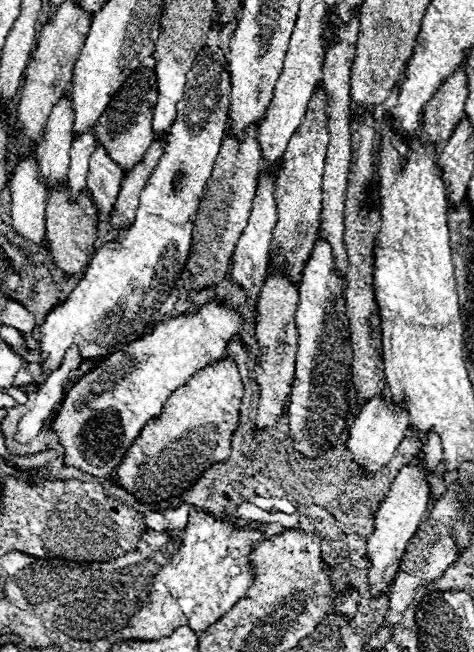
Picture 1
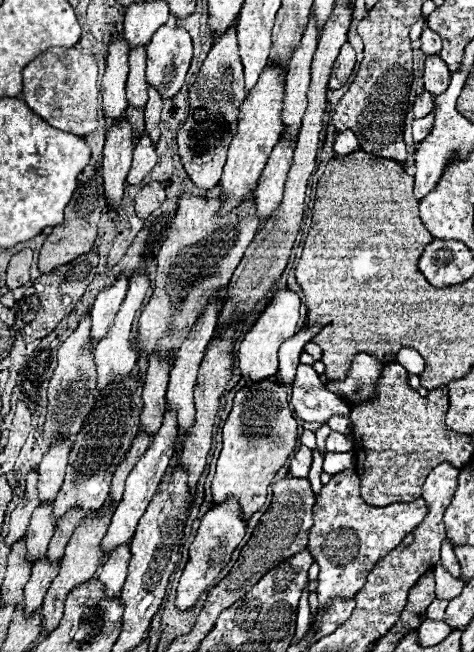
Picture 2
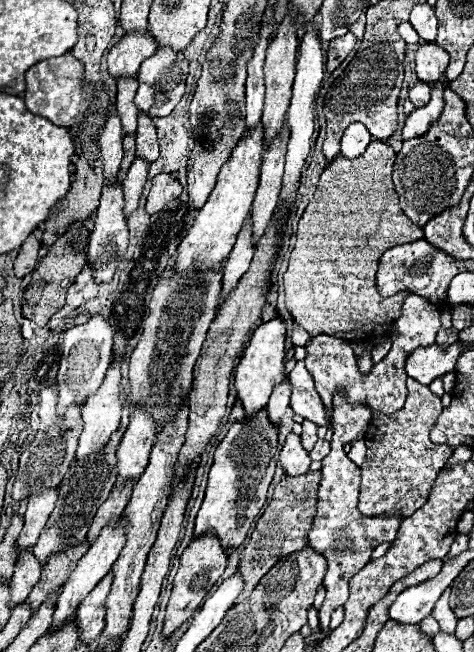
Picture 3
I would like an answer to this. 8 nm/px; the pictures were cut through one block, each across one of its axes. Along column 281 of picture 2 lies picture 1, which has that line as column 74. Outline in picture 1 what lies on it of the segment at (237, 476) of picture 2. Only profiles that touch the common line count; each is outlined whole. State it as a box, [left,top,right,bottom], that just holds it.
[52,304,242,478]

